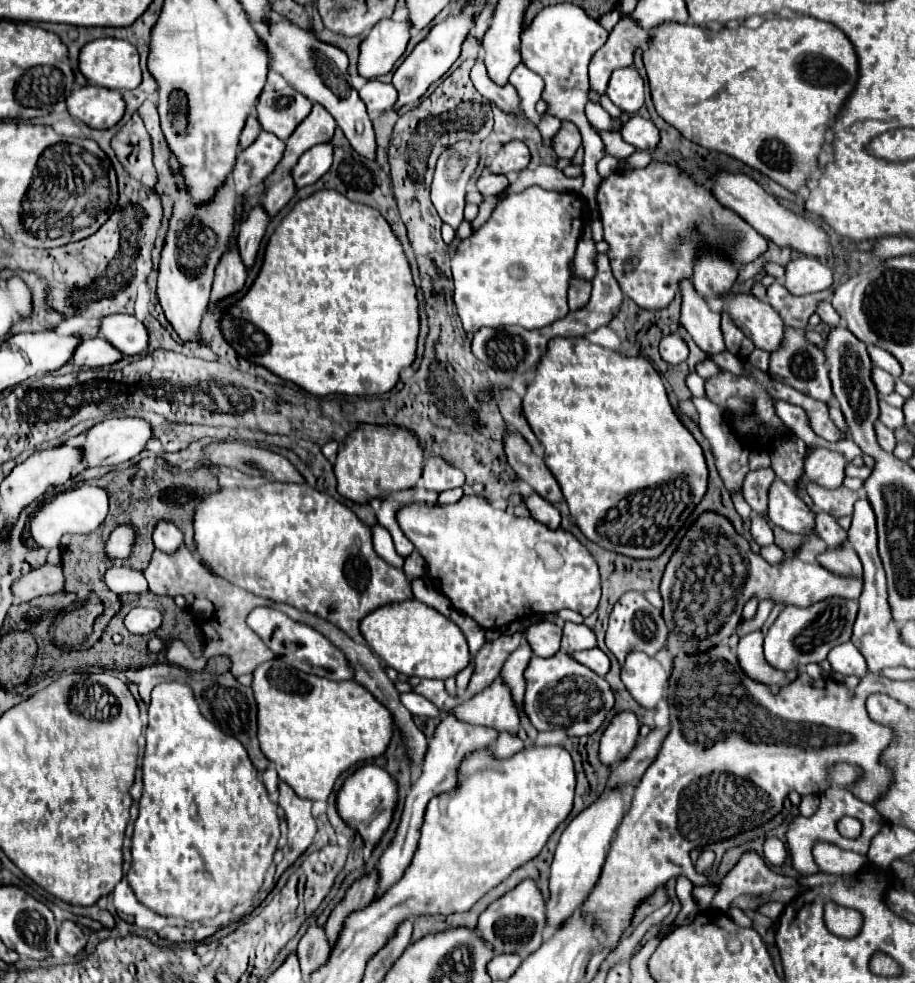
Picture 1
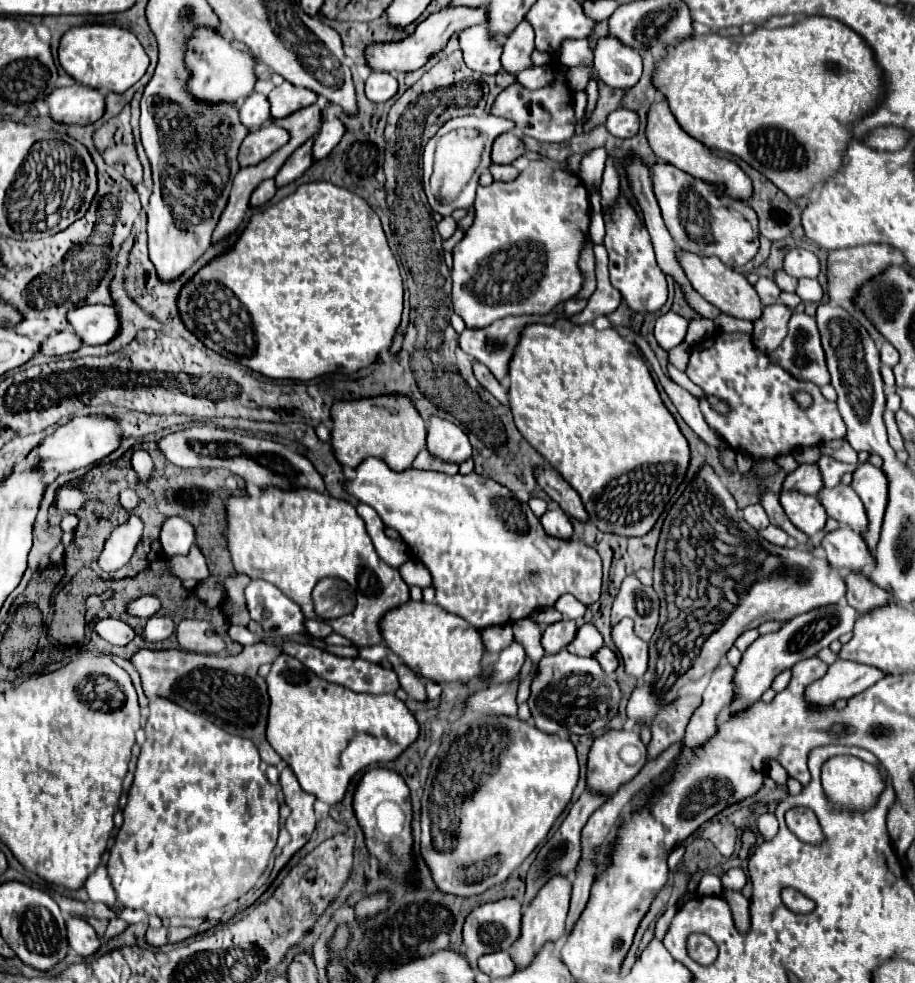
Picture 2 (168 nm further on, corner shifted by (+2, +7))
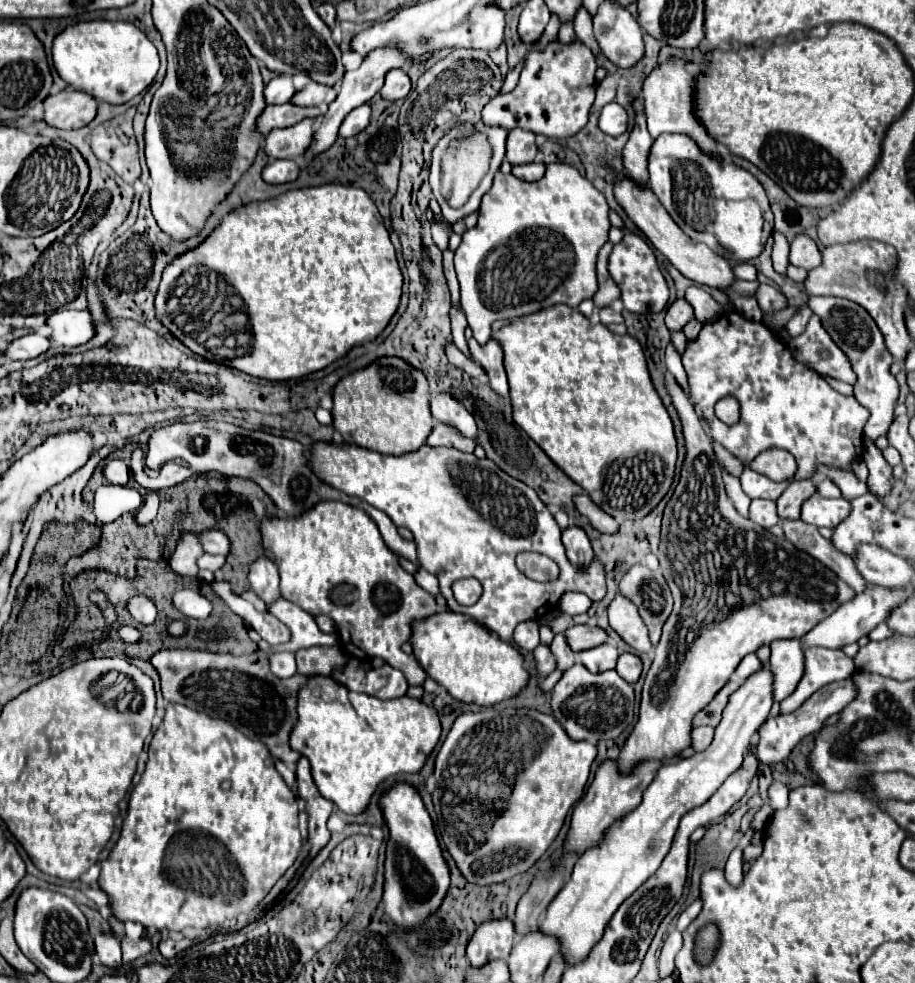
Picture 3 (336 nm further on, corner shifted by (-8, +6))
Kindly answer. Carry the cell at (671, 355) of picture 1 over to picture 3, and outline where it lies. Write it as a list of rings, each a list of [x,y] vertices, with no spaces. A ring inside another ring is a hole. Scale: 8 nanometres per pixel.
[[[676,299],[668,311],[666,311],[666,327],[674,333],[674,331],[682,331],[684,325],[688,321],[692,321],[694,315],[692,315],[692,307],[684,301],[684,299]]]

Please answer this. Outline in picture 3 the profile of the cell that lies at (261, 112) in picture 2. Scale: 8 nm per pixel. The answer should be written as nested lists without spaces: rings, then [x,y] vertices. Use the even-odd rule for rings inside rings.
[[[278,75],[264,87],[266,105],[288,103],[292,99],[292,95],[294,95],[294,87],[292,87],[292,79],[288,75]]]

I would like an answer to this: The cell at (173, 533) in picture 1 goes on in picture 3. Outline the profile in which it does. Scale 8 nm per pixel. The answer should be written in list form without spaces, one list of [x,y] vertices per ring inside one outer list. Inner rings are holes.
[[[204,531],[200,537],[200,545],[204,553],[214,553],[214,555],[228,555],[230,549],[228,537],[222,535],[220,531]]]

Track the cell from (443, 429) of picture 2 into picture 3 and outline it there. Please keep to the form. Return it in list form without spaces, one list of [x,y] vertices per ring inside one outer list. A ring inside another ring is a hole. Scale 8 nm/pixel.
[[[432,395],[430,399],[432,415],[444,423],[454,427],[462,437],[476,439],[476,421],[474,417],[464,409],[462,403],[452,399],[450,395]]]

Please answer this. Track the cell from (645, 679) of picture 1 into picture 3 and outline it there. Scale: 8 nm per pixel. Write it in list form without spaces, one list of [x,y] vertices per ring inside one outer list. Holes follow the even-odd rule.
[[[620,593],[608,607],[608,619],[610,627],[638,653],[650,653],[652,643],[648,639],[646,625],[642,623],[638,609],[634,607],[632,601],[624,599]]]

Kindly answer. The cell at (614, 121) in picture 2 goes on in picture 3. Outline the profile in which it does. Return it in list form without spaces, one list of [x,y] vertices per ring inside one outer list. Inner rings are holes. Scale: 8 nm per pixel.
[[[608,103],[600,113],[600,129],[606,135],[622,135],[628,129],[628,113],[618,103]]]

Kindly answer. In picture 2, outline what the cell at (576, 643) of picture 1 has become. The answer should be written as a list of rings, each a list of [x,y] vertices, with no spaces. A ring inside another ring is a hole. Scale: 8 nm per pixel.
[[[584,624],[584,626],[578,628],[578,634],[576,634],[574,642],[569,644],[566,649],[576,656],[586,656],[588,658],[588,656],[594,656],[602,646],[604,646],[604,642],[602,642],[600,632],[594,626]]]

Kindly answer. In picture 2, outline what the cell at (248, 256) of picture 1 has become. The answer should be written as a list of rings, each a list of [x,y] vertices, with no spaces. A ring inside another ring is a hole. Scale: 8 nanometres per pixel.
[[[268,178],[266,182],[260,182],[260,186],[252,192],[252,198],[250,198],[250,204],[252,206],[262,206],[266,204],[276,192],[276,184],[274,184],[274,178]]]

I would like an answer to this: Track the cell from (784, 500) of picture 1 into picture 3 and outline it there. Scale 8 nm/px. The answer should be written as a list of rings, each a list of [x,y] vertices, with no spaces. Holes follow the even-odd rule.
[[[812,495],[802,503],[800,519],[814,527],[830,527],[834,529],[842,519],[850,513],[850,503],[846,499],[826,499],[820,495]]]

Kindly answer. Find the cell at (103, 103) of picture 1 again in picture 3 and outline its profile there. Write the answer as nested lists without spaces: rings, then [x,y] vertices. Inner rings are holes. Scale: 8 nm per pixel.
[[[60,91],[44,101],[44,119],[56,129],[86,127],[98,113],[98,101],[84,91]]]

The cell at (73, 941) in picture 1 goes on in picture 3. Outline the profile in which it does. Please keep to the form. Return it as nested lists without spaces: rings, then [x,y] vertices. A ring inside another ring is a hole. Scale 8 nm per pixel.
[[[98,933],[98,935],[94,935],[94,945],[96,945],[96,953],[98,953],[102,965],[118,967],[122,963],[120,941],[114,935],[110,935],[110,933]]]

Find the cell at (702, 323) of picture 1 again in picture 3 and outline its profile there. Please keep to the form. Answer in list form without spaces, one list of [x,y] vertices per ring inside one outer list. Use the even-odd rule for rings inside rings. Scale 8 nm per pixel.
[[[634,101],[634,109],[636,109],[638,117],[636,117],[636,125],[630,133],[630,139],[622,149],[622,161],[624,161],[622,171],[626,171],[626,175],[630,175],[630,179],[634,179],[634,183],[638,183],[638,187],[648,187],[650,175],[646,173],[646,159],[650,157],[650,147],[652,147],[654,139],[650,137],[650,133],[646,129],[646,119],[642,115],[642,103]]]

